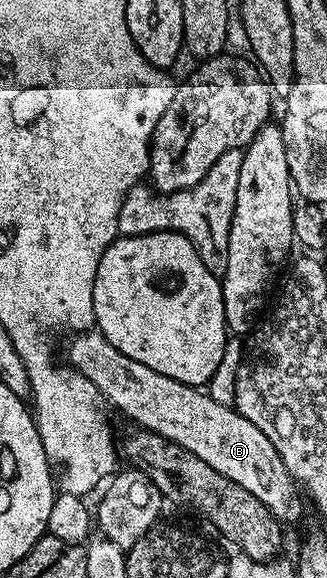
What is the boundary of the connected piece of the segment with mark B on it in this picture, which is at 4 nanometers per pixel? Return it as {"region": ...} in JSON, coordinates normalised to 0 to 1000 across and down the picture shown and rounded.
{"region":[[[297,574],[242,576],[217,592],[226,593],[214,599],[211,631],[245,642],[269,657],[281,657],[303,683],[327,697],[336,694],[367,715],[388,716],[413,730],[413,739],[462,744],[550,768],[550,775],[575,775],[575,782],[612,789],[624,803],[661,810],[673,824],[697,824],[697,830],[734,837],[734,844],[758,844],[758,851],[771,851],[771,858],[783,858],[795,872],[817,875],[847,893],[853,903],[884,907],[920,893],[924,869],[911,863],[914,843],[881,817],[856,782],[844,782],[832,761],[820,761],[820,754],[807,754],[807,747],[795,747],[795,740],[783,740],[771,727],[731,716],[713,701],[688,702],[648,692],[648,685],[627,673],[550,664],[550,657],[526,657],[526,651],[489,651],[489,644],[465,644],[453,630],[428,630],[428,623],[404,623],[404,616],[379,616],[379,609],[343,602],[336,590]]]}

